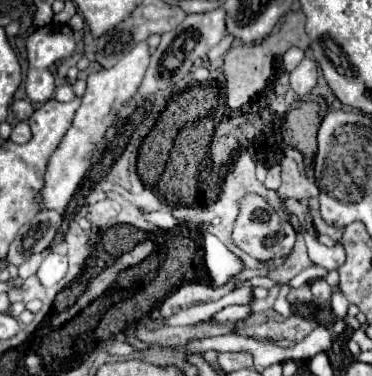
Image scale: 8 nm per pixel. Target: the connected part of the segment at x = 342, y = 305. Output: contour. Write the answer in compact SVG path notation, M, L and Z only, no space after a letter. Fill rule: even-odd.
M341 291L332 293L330 307L338 318L347 316L349 305L349 302Z

